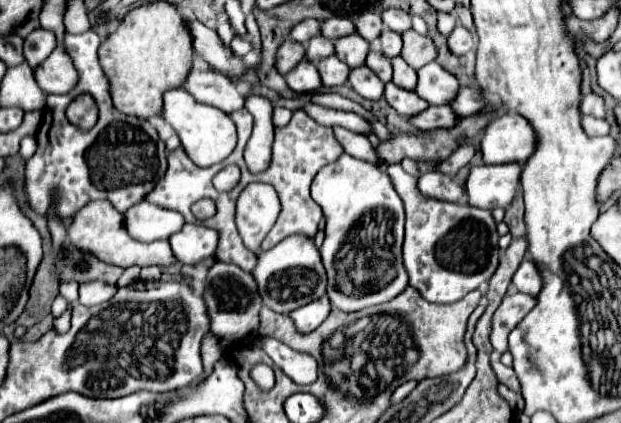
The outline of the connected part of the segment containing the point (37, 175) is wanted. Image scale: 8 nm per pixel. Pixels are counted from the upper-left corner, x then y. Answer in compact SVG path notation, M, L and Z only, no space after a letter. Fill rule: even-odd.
M90 30L84 32L84 34L66 34L64 36L64 46L74 60L74 66L80 74L80 82L72 92L64 94L64 96L48 95L48 104L44 108L44 118L42 118L40 130L36 134L38 150L26 164L26 196L28 196L28 202L38 214L46 216L48 206L56 202L52 198L52 190L58 188L60 198L56 202L56 208L58 208L60 218L64 218L64 220L72 218L80 208L84 208L88 202L94 202L94 200L108 200L116 210L126 212L130 206L140 202L144 198L144 194L148 194L148 190L152 190L152 184L156 184L164 176L164 172L166 172L164 142L158 138L156 128L148 120L126 116L126 114L122 114L114 108L112 98L110 98L108 78L106 78L106 74L104 74L104 70L98 62L98 46L100 46L98 34L94 34ZM81 94L90 94L96 100L96 106L98 106L98 122L90 130L82 130L78 126L72 126L68 122L66 114L64 114L66 106Z

